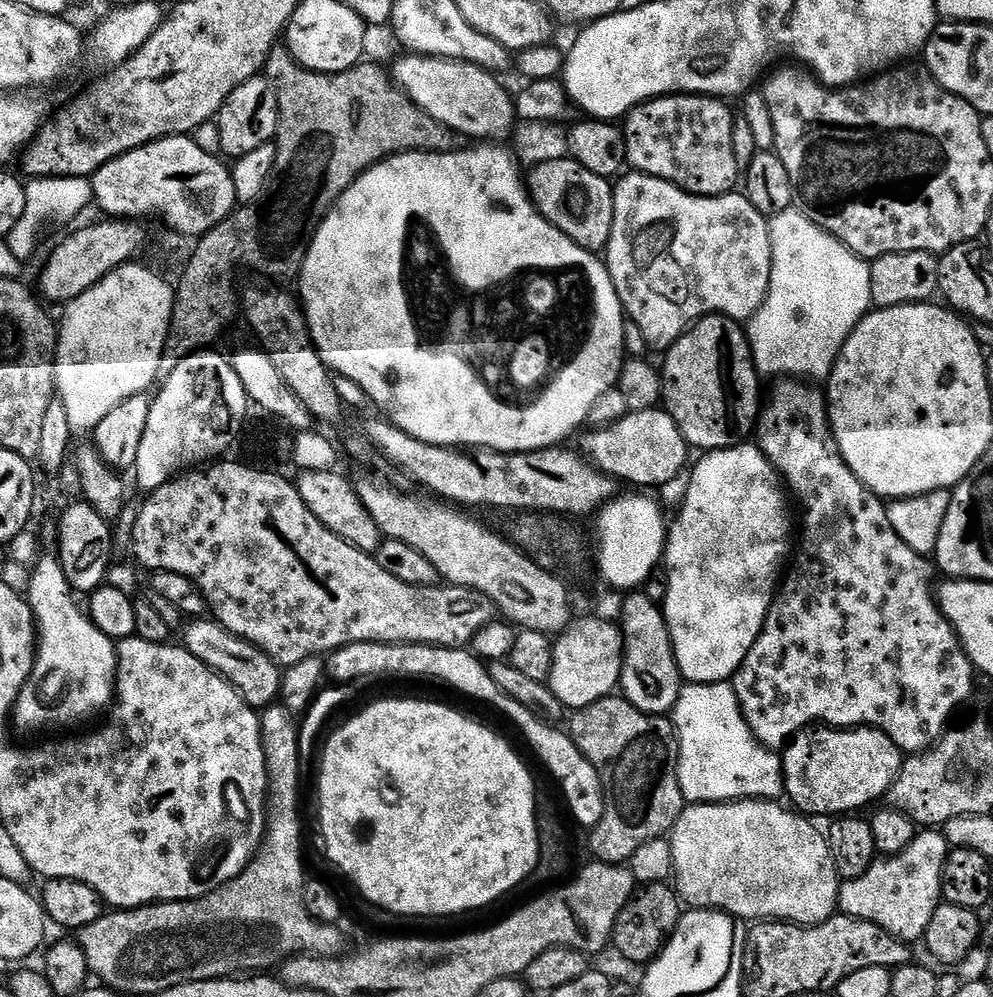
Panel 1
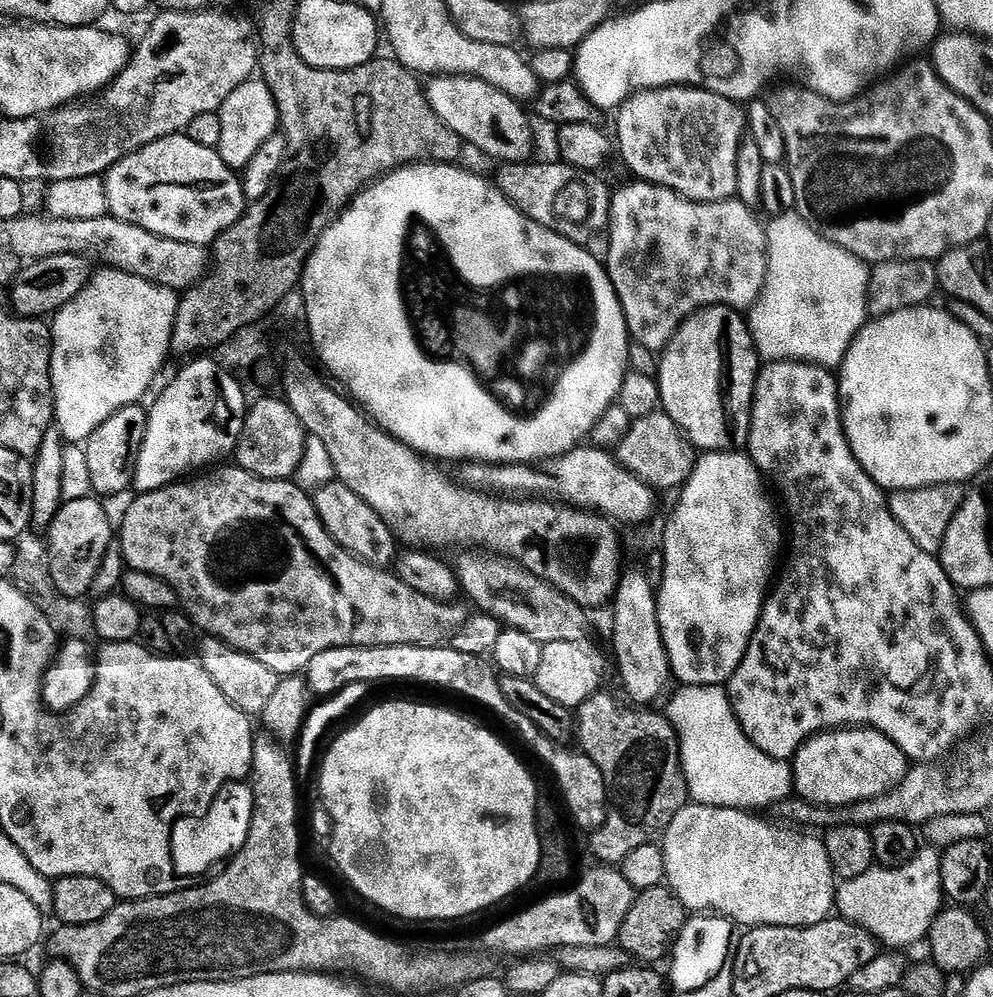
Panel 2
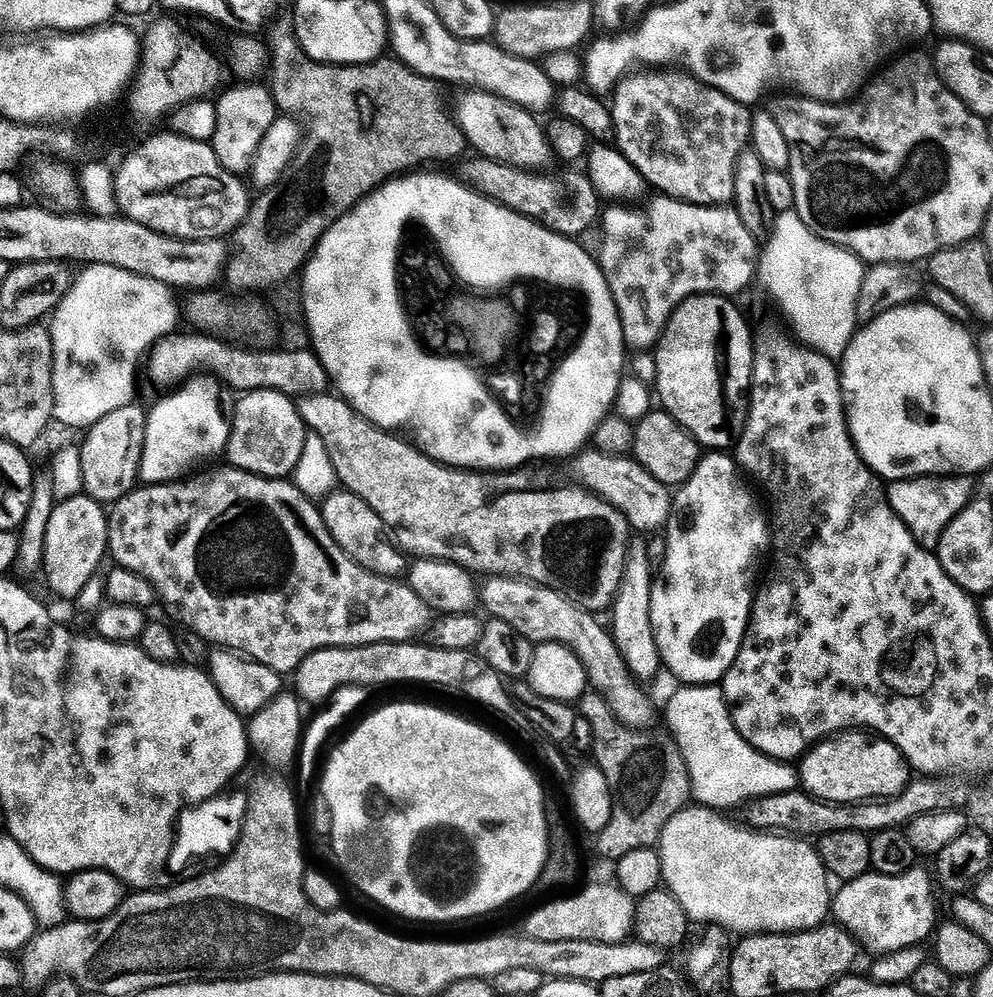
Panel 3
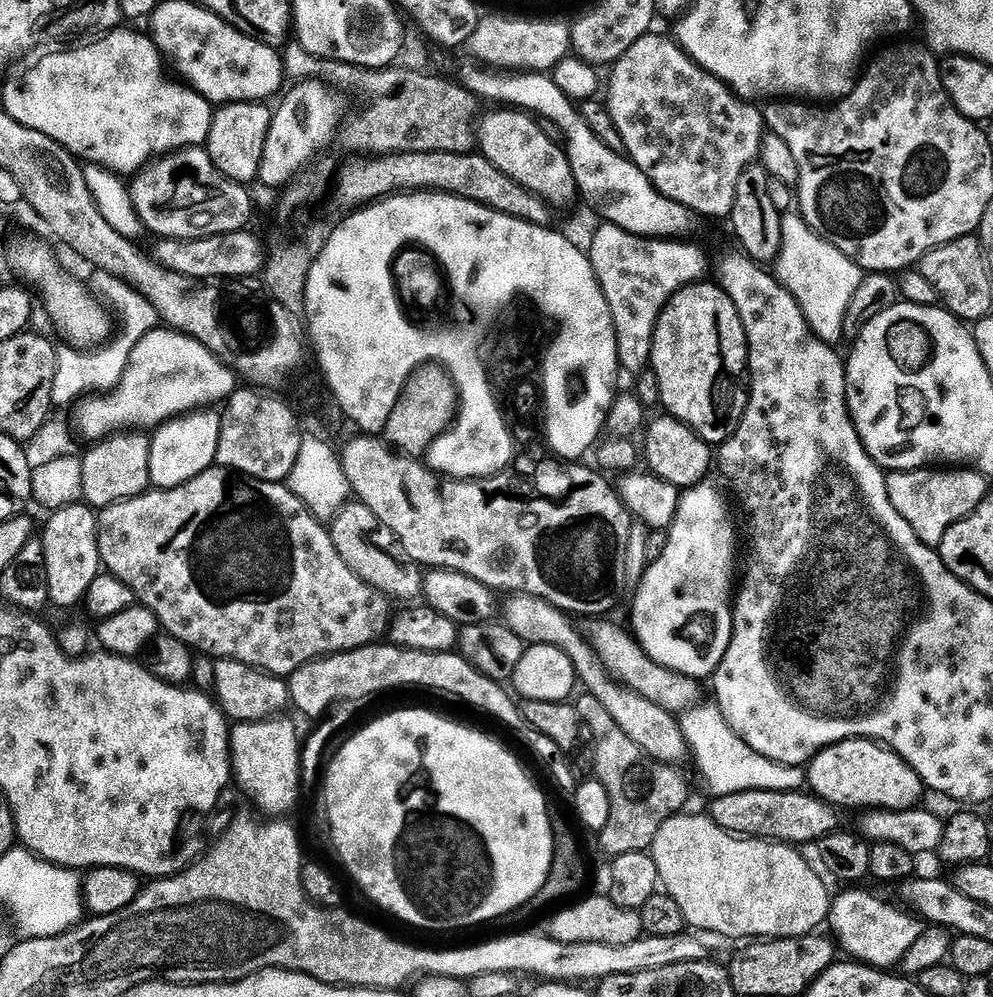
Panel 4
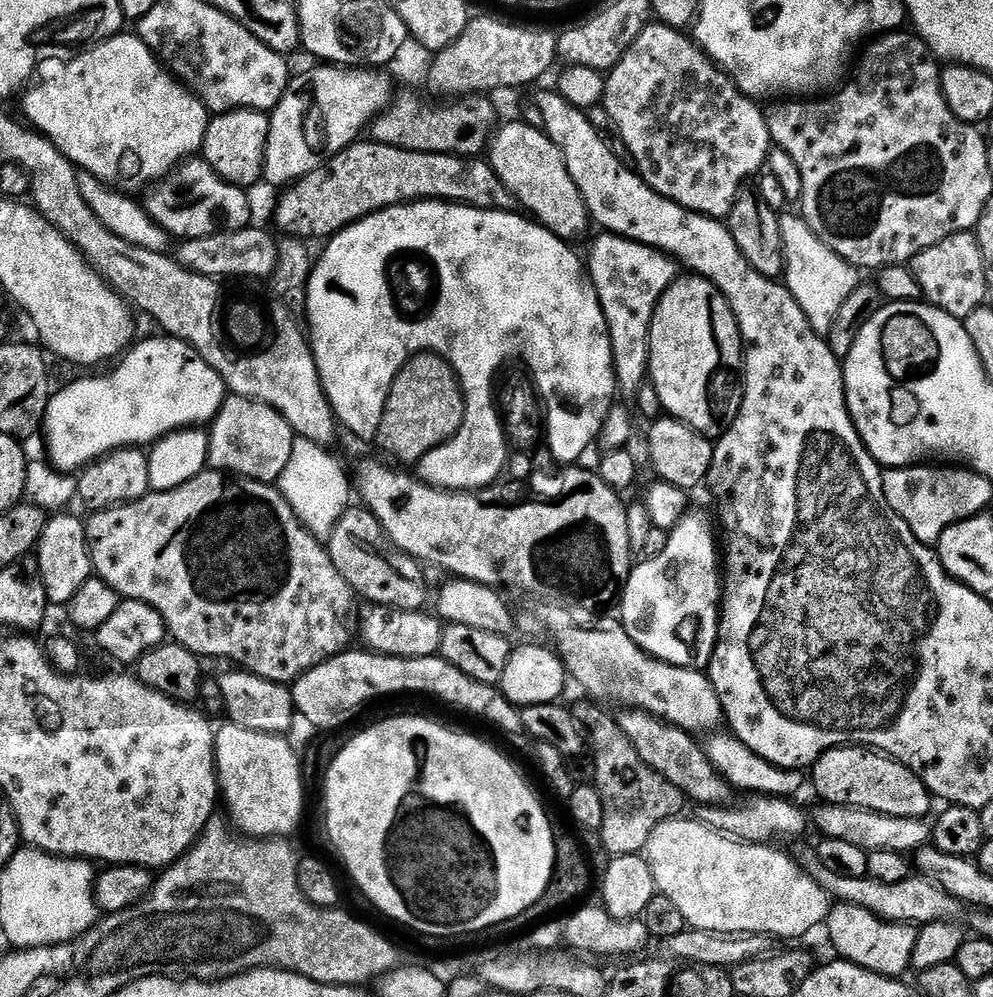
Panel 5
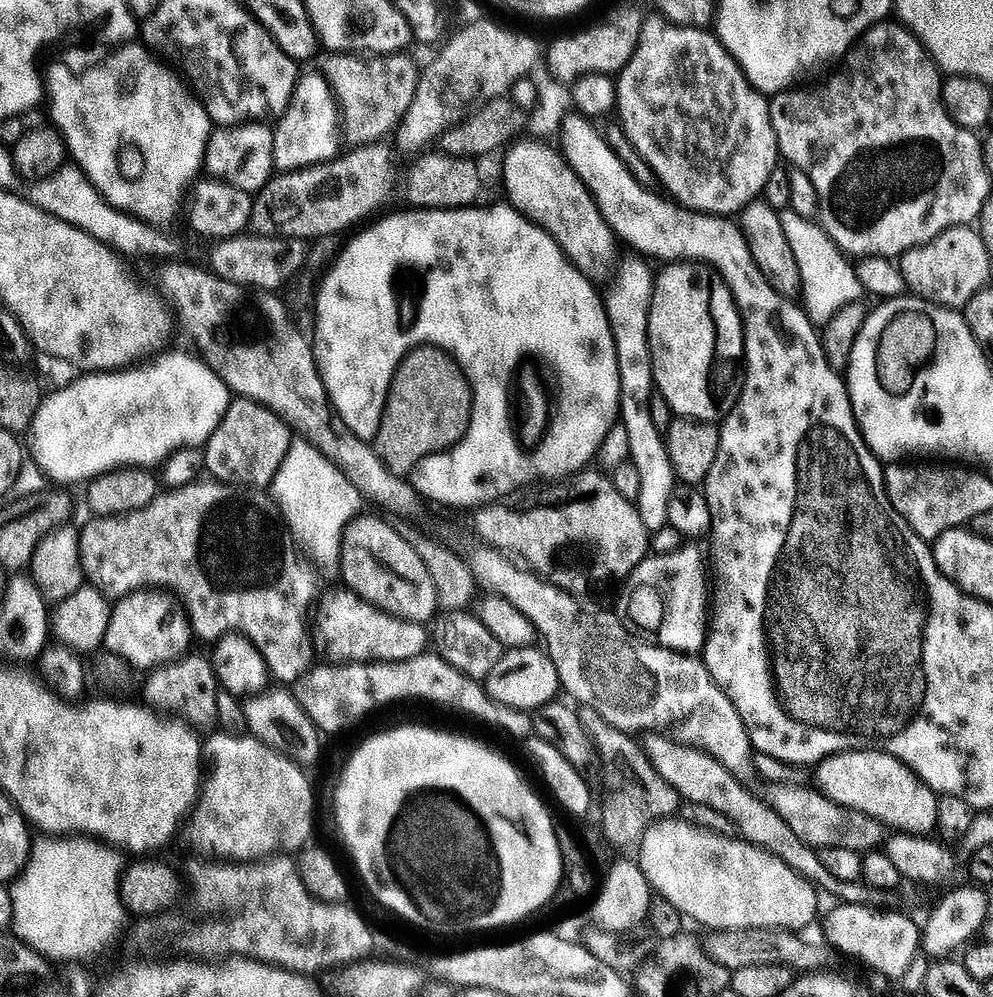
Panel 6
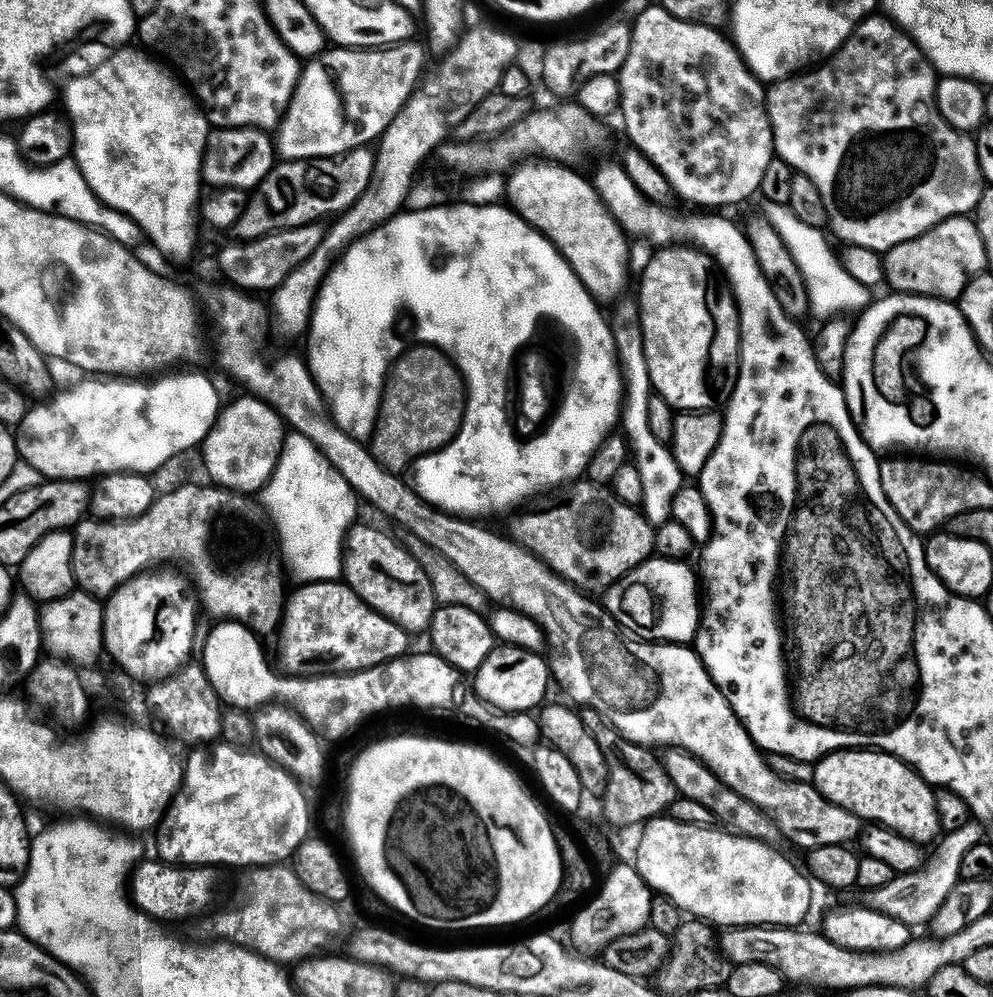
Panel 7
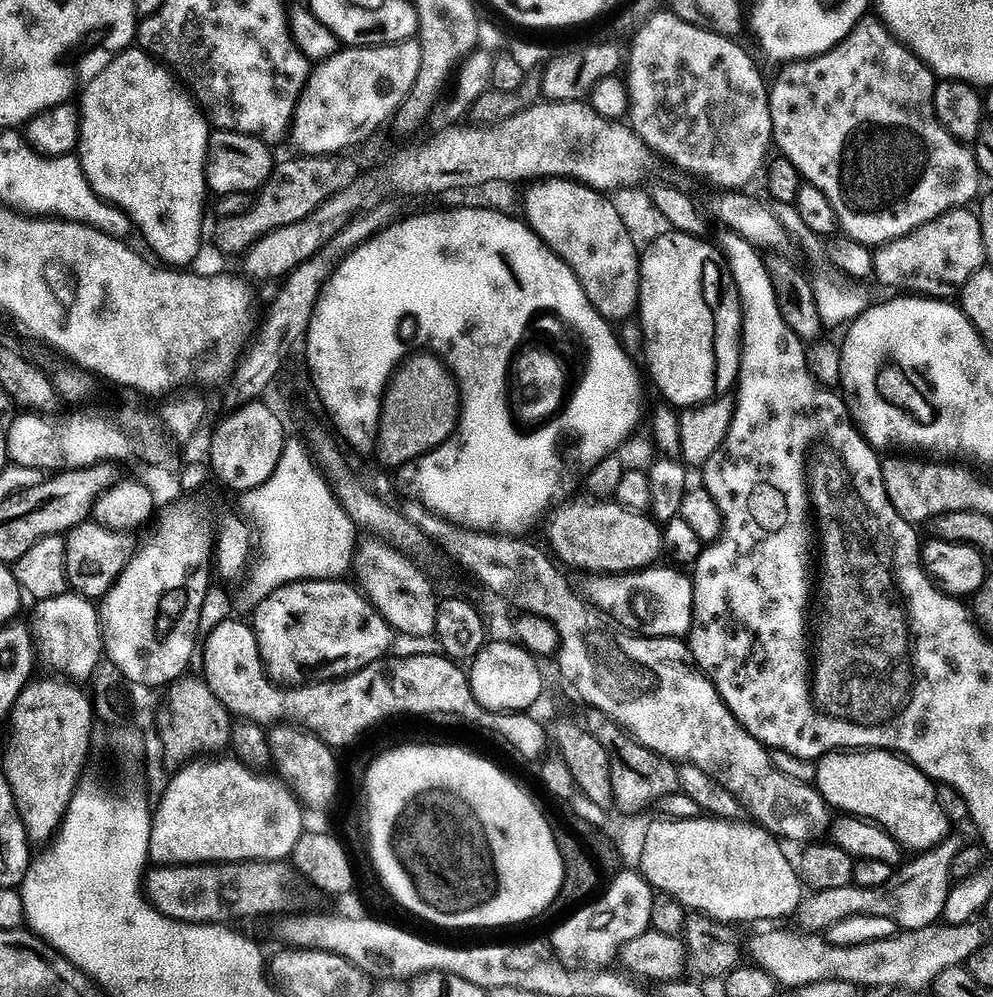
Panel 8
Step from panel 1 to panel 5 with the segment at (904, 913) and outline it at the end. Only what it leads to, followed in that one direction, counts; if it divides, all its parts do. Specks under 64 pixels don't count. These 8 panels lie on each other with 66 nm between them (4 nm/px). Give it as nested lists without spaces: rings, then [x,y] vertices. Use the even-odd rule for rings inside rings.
[[[837,903],[829,911],[826,921],[828,940],[837,957],[856,963],[878,975],[900,978],[904,971],[912,968],[912,955],[917,929],[910,924],[895,924],[875,916],[870,910],[853,904]]]

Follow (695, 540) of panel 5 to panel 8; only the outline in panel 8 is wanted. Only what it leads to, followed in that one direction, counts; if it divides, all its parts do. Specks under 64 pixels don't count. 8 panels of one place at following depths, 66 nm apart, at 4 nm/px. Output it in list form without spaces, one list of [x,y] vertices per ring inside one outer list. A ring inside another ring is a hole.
[[[653,566],[619,576],[599,577],[594,603],[621,629],[649,638],[684,638],[692,630],[692,580],[675,567]]]

